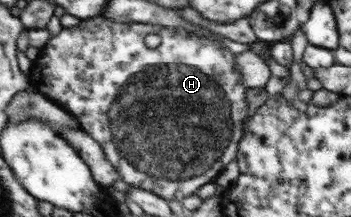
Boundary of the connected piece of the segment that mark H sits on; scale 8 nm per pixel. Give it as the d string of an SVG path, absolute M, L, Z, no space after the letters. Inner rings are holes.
M97 17L83 20L80 25L65 28L50 43L43 48L41 55L35 60L31 70L32 86L36 92L54 100L68 112L71 112L79 121L80 128L90 133L106 149L108 159L117 167L117 170L125 177L132 186L144 187L147 190L157 191L161 197L177 199L181 201L185 197L197 194L197 191L207 185L217 181L217 175L223 171L227 163L233 161L233 151L239 147L239 139L243 135L243 119L247 117L247 103L245 103L245 93L247 86L243 85L243 75L238 71L235 53L231 53L228 48L218 45L217 41L212 41L207 37L189 33L186 30L177 30L154 24L133 24L130 22L117 22L107 17ZM157 34L163 40L161 45L151 49L147 45L147 35Z

